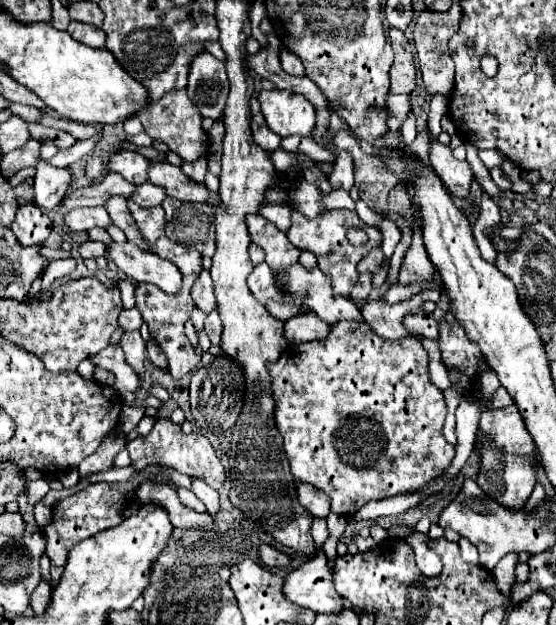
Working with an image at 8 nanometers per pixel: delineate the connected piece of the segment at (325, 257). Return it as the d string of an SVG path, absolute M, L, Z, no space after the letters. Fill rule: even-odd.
M291 210L291 228L287 230L287 238L299 250L309 250L311 254L315 254L321 272L331 278L331 288L333 288L335 296L349 296L351 288L359 280L359 272L357 272L359 260L365 256L365 252L369 252L371 248L381 246L381 242L383 242L383 234L377 228L363 224L359 220L359 216L355 212L349 212L349 210L327 210L327 212L319 212L317 218L305 218L301 212ZM351 226L363 228L365 234L369 236L369 240L361 248L353 248L353 246L345 244L347 250L343 250L345 234L347 234L347 228L351 228Z

